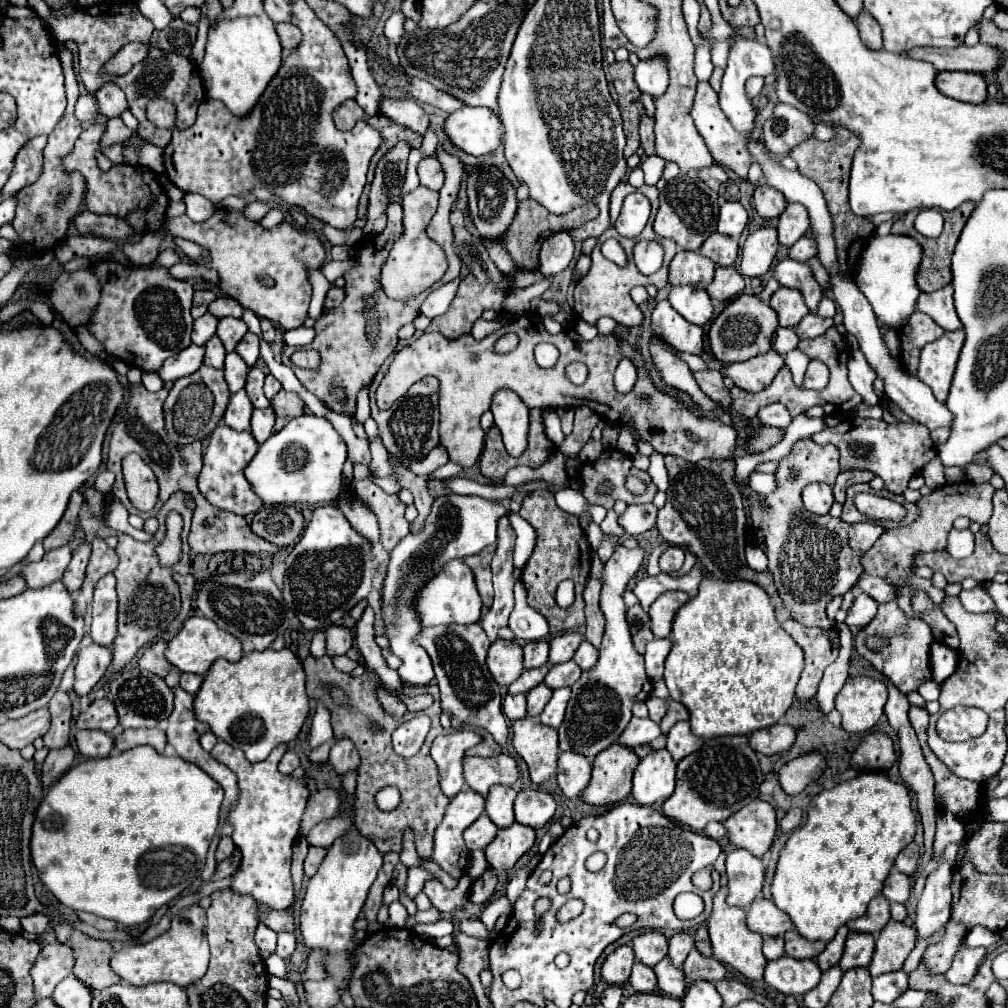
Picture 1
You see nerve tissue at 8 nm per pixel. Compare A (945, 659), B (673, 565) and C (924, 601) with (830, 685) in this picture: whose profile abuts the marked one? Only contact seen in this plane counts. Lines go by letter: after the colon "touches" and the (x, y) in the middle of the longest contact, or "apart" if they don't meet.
A: apart
B: apart
C: apart

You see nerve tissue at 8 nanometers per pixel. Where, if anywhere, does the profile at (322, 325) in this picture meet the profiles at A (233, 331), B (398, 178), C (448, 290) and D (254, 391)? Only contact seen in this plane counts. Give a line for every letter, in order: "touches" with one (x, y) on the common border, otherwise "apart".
A: apart
B: touches (385, 220)
C: touches (422, 302)
D: apart

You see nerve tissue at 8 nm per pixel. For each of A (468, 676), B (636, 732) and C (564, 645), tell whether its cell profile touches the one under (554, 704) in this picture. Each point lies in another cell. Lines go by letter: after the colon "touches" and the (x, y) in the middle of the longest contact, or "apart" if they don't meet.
A: apart
B: apart
C: apart

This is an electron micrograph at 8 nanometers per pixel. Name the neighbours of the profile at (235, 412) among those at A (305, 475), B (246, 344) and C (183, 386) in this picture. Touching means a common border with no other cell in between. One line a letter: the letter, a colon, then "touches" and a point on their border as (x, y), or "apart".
A: apart
B: apart
C: touches (225, 409)

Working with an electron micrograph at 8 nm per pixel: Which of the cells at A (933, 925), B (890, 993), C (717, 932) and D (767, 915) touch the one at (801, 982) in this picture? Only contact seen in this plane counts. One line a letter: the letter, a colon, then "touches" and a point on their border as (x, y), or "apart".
A: apart
B: apart
C: touches (763, 971)
D: apart

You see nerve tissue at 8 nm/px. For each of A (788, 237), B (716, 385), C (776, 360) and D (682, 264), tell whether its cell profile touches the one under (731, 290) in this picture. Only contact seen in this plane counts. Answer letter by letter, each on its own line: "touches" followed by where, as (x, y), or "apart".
A: apart
B: apart
C: apart
D: touches (712, 278)

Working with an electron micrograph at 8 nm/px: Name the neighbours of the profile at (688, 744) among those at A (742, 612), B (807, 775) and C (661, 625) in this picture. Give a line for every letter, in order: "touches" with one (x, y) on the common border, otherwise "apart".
A: touches (692, 731)
B: apart
C: apart

